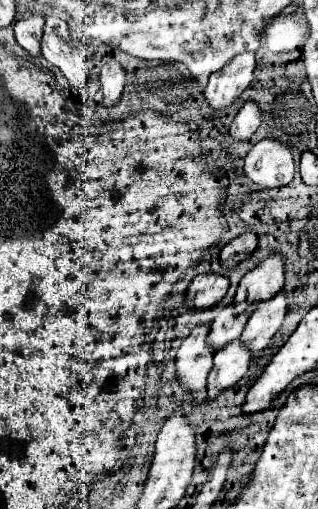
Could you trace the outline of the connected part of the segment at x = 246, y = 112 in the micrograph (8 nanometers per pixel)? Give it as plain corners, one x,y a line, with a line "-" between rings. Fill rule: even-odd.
246,101
230,125
230,135
234,141
250,141
250,137
260,127
260,109
254,101

